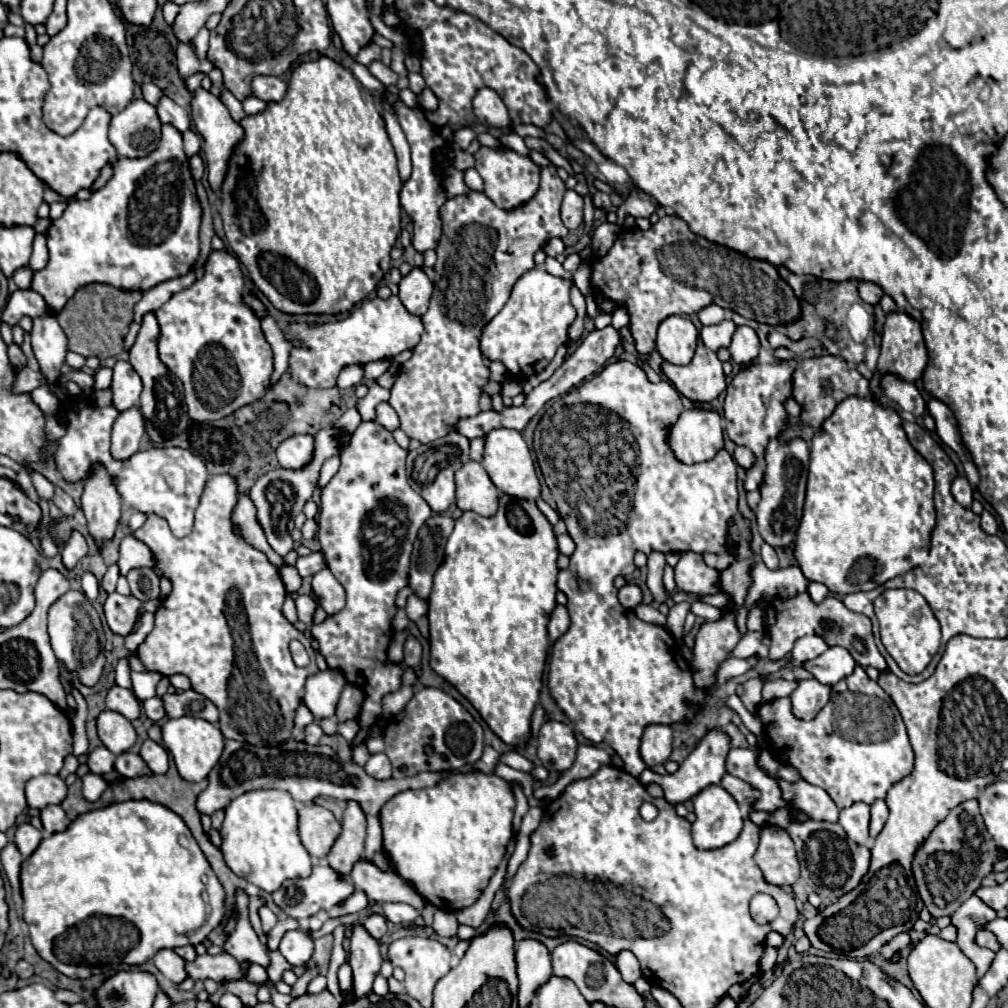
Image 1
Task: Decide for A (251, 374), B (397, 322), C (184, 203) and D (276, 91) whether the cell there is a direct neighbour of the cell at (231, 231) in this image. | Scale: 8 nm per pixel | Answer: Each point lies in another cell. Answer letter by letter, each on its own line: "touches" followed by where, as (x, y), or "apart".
A: touches (236, 257)
B: touches (361, 301)
C: apart
D: touches (284, 94)

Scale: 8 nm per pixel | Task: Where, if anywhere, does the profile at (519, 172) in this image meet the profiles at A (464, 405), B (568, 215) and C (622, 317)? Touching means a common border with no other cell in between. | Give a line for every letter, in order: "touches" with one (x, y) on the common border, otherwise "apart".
A: touches (517, 205)
B: apart
C: apart

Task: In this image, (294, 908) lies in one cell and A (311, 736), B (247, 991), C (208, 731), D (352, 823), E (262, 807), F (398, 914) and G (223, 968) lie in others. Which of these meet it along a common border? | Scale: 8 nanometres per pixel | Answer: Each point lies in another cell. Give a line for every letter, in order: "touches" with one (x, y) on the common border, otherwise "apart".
A: apart
B: apart
C: apart
D: touches (335, 871)
E: touches (294, 877)
F: apart
G: apart

